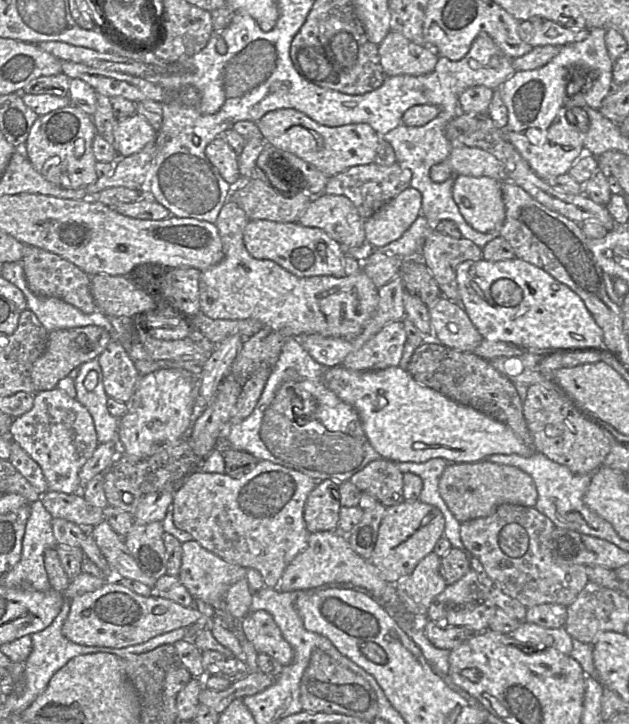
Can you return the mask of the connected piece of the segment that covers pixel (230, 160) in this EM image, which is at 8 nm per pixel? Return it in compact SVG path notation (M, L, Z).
M223 137L215 138L205 149L207 159L231 186L240 184L238 154Z

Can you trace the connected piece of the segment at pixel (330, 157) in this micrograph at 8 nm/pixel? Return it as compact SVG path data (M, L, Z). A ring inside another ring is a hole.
M294 109L270 111L256 124L266 144L296 155L328 177L335 176L353 166L374 163L381 140L381 136L367 124L355 123L328 127Z

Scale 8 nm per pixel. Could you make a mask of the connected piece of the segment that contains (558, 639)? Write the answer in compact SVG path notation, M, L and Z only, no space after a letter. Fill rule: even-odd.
M524 620L508 635L522 645L536 648L553 647L566 655L570 655L573 649L573 638L564 627L545 628Z

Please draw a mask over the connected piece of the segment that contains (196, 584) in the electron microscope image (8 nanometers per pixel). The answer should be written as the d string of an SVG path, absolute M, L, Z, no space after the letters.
M194 540L182 543L182 563L178 578L195 600L210 604L216 612L223 603L228 589L239 580L246 579L246 574L246 568L224 561Z

